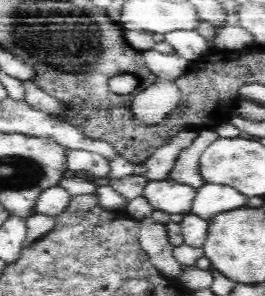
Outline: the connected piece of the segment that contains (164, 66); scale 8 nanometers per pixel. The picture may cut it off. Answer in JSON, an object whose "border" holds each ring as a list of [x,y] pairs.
{"border":[[[153,48],[142,50],[142,53],[147,68],[149,68],[149,71],[155,74],[155,76],[153,76],[153,84],[149,84],[149,88],[141,90],[141,92],[133,98],[129,110],[133,110],[133,116],[137,116],[137,118],[141,118],[141,120],[153,124],[153,122],[163,120],[163,118],[167,116],[167,112],[171,112],[173,108],[178,106],[179,99],[182,96],[182,91],[179,92],[179,90],[181,90],[179,80],[181,80],[182,76],[189,74],[192,63],[177,52],[173,54],[163,54]]]}

